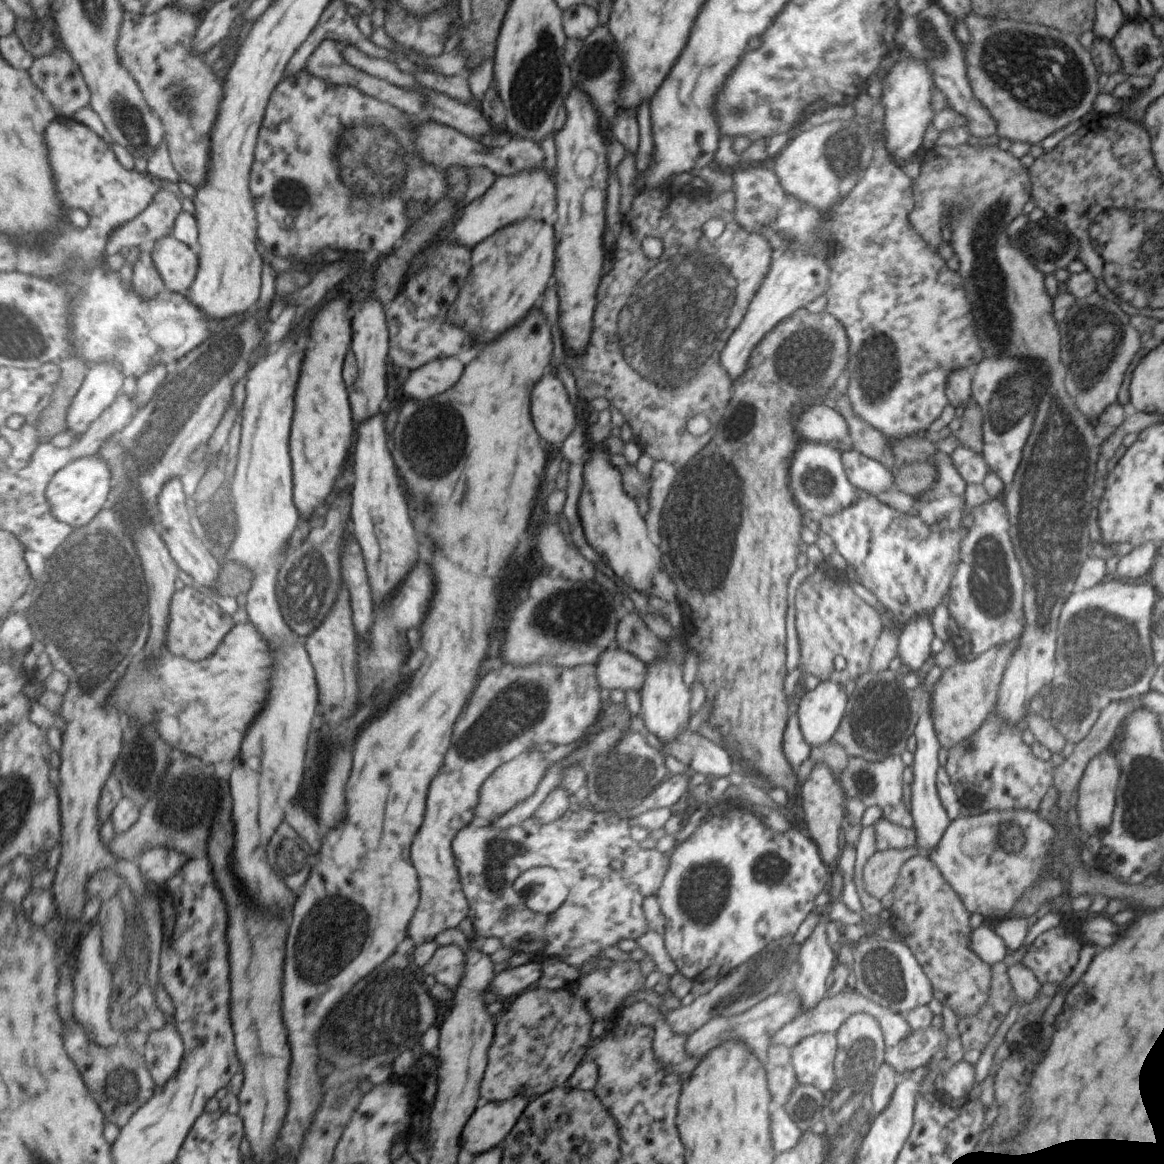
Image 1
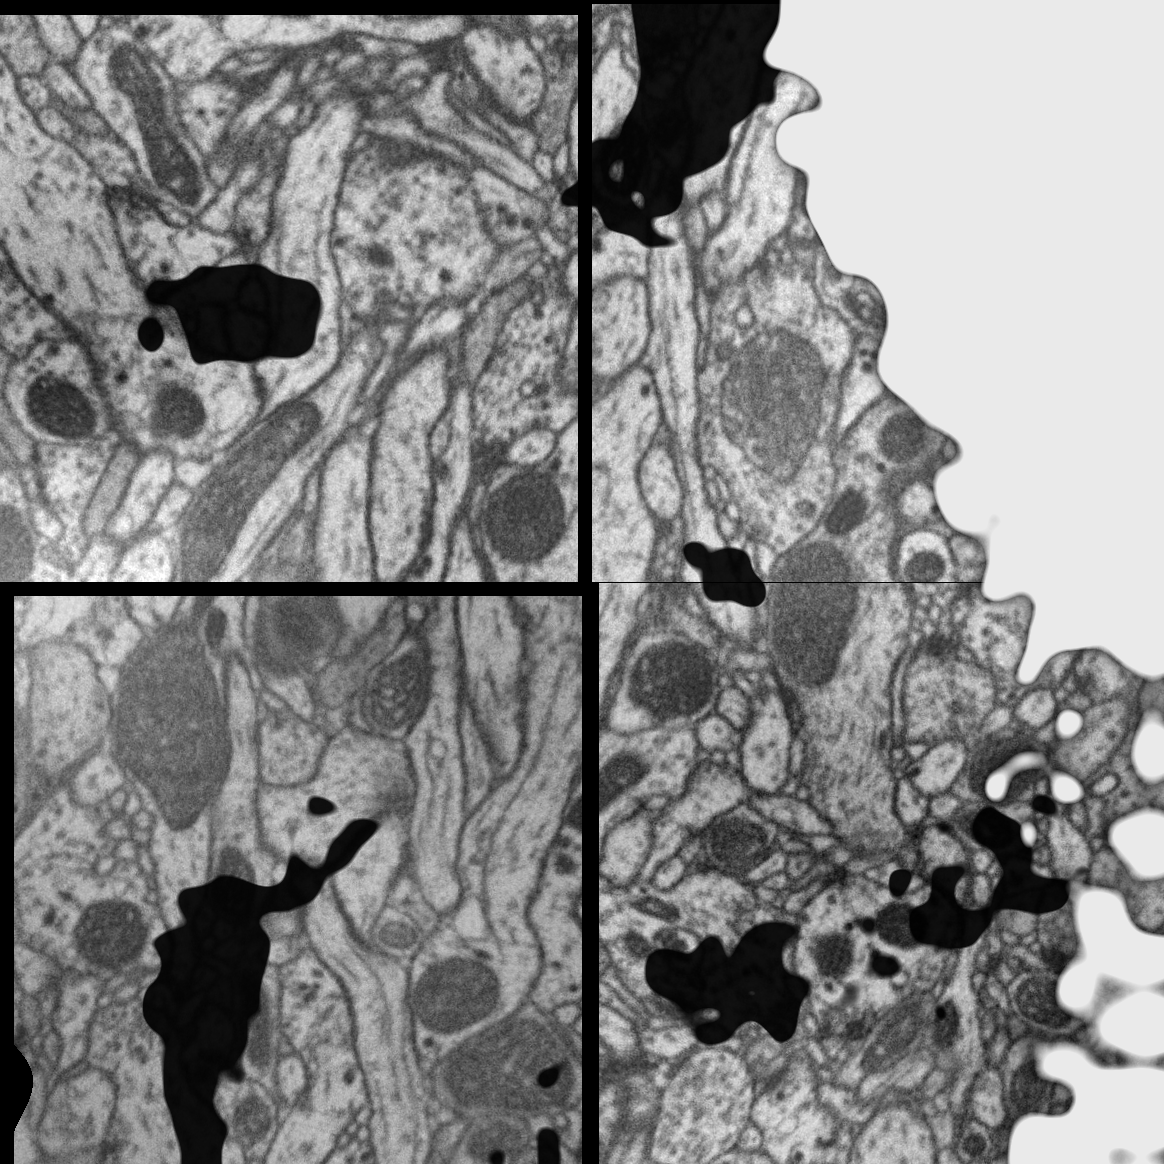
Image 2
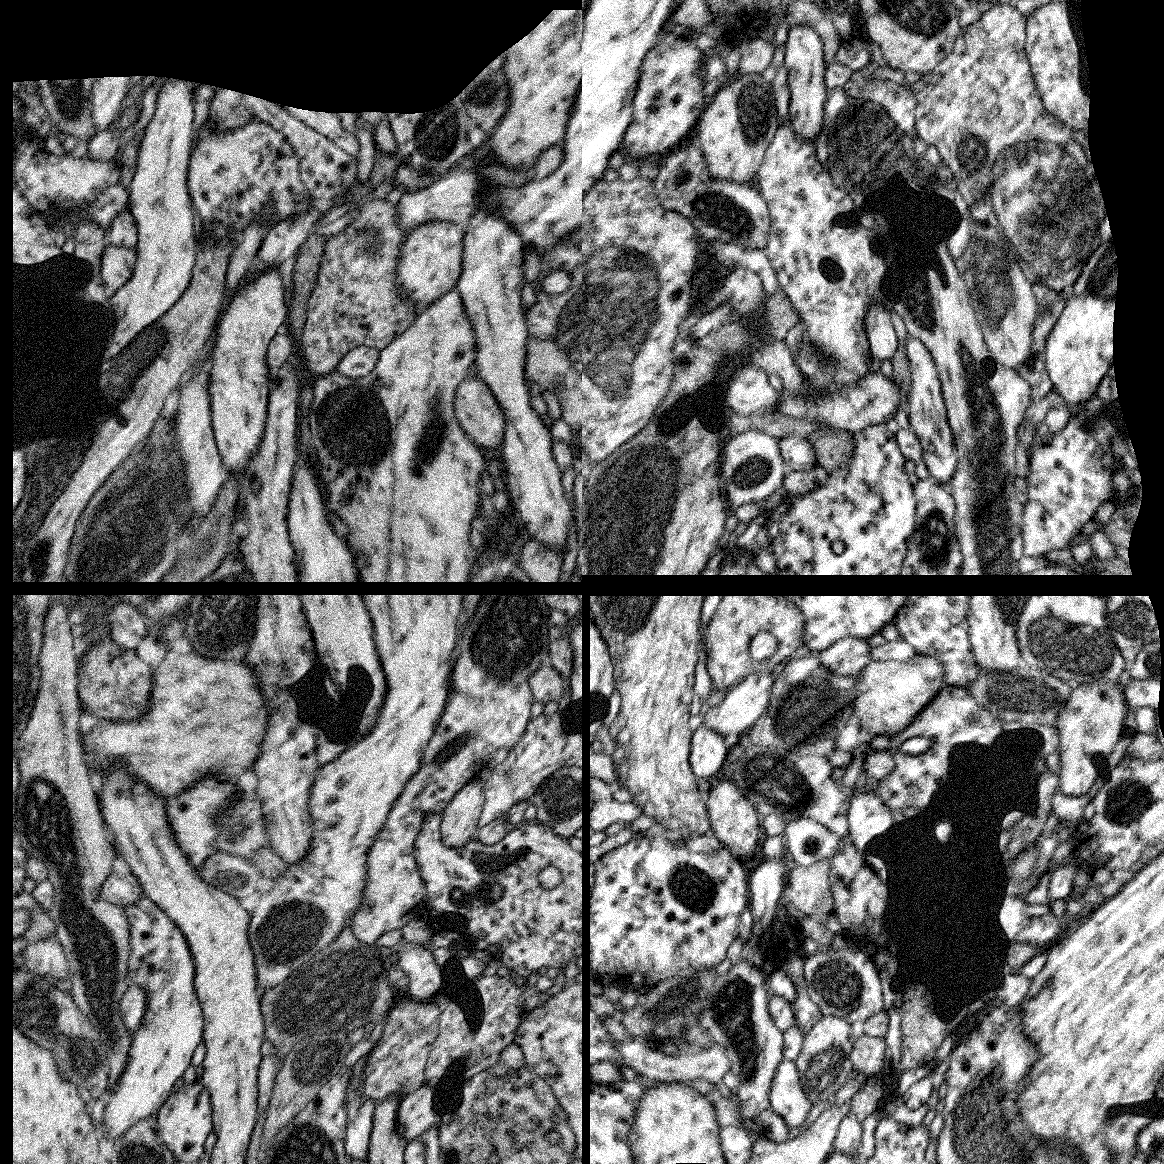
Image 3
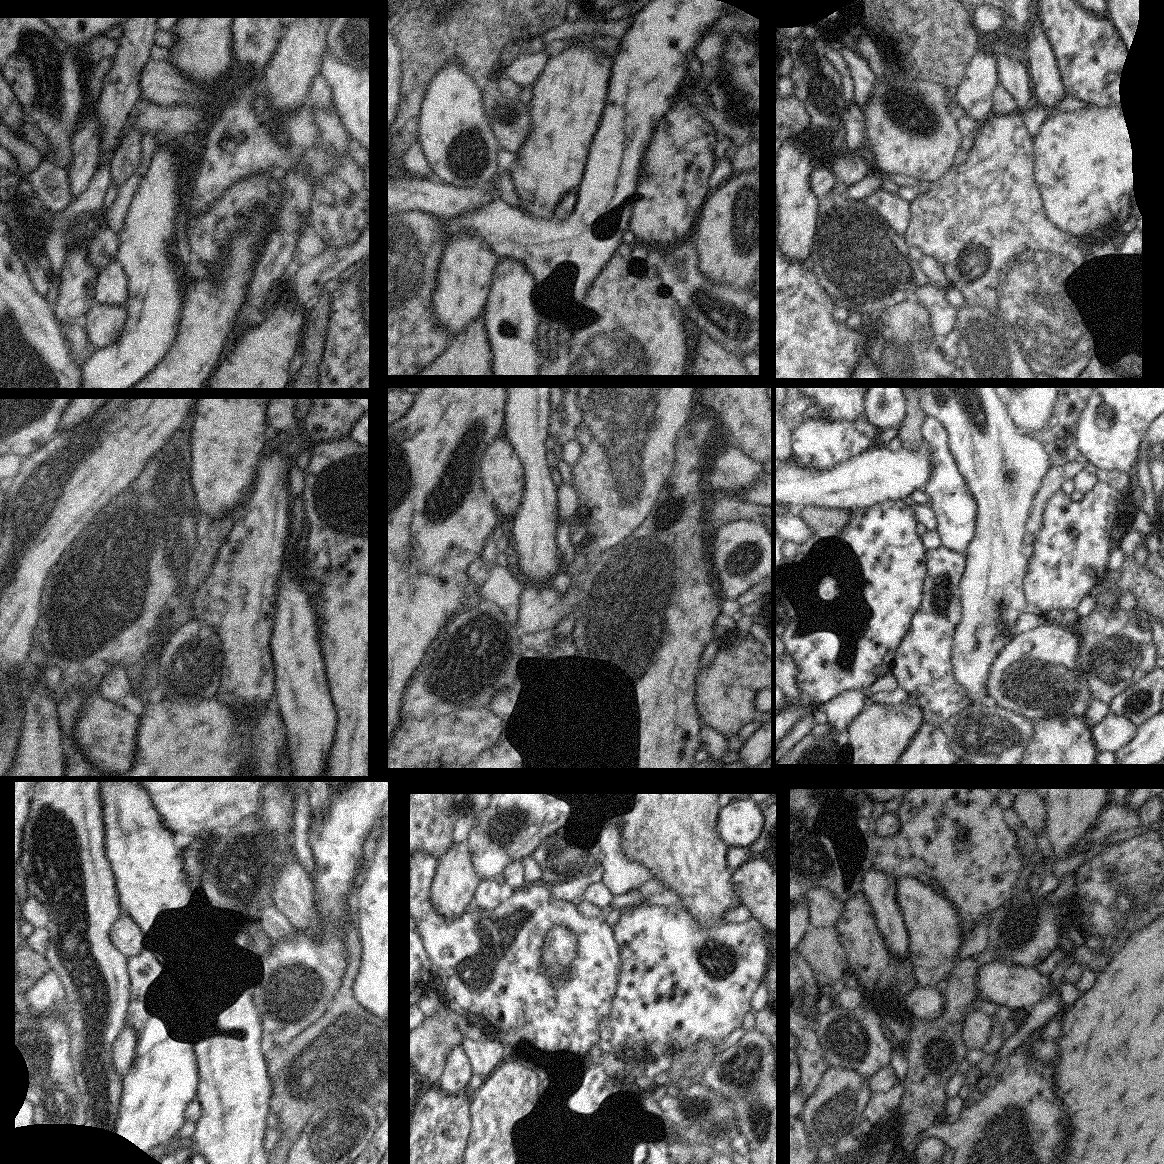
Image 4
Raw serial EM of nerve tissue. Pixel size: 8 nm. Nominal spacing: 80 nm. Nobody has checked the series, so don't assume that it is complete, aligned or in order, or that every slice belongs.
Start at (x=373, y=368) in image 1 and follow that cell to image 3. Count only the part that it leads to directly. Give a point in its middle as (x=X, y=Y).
(x=259, y=536)

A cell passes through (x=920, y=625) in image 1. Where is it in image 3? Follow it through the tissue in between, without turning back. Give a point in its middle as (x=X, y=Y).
(x=844, y=658)

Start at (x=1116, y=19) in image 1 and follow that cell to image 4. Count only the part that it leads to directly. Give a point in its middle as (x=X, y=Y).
(x=974, y=94)

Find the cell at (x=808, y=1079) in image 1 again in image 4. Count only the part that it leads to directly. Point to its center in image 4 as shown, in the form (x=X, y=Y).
(x=798, y=1157)

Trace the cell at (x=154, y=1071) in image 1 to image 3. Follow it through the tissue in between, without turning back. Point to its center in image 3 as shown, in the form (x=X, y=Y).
(x=131, y=1007)

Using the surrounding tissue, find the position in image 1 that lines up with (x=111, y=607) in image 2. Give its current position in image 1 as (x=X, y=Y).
(x=32, y=505)

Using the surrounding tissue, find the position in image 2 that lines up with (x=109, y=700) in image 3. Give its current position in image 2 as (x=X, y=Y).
(x=290, y=771)

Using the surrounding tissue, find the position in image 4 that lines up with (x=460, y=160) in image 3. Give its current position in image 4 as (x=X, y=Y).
(x=492, y=181)

